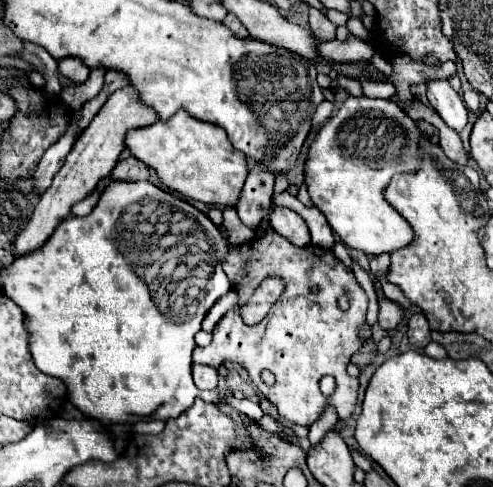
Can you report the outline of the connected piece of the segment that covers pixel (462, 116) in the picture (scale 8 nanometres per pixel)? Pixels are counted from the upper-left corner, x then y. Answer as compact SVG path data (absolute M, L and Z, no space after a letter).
M431 80L427 84L427 98L449 128L455 132L461 132L465 128L467 106L461 94L457 94L447 80Z

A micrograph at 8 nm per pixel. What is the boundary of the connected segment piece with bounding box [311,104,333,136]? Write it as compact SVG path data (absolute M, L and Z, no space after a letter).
M320 104L312 116L311 131L316 136L320 127L325 123L332 114L333 104Z

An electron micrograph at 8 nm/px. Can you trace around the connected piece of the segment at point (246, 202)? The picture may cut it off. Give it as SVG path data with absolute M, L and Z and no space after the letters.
M259 166L249 170L247 182L245 182L239 202L235 206L241 222L247 228L255 230L261 224L261 220L269 214L273 182L275 182L275 176L269 170L263 170Z

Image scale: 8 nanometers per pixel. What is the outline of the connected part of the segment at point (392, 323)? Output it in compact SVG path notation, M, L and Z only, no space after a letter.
M379 300L379 324L383 330L393 330L403 318L403 310L389 300Z

